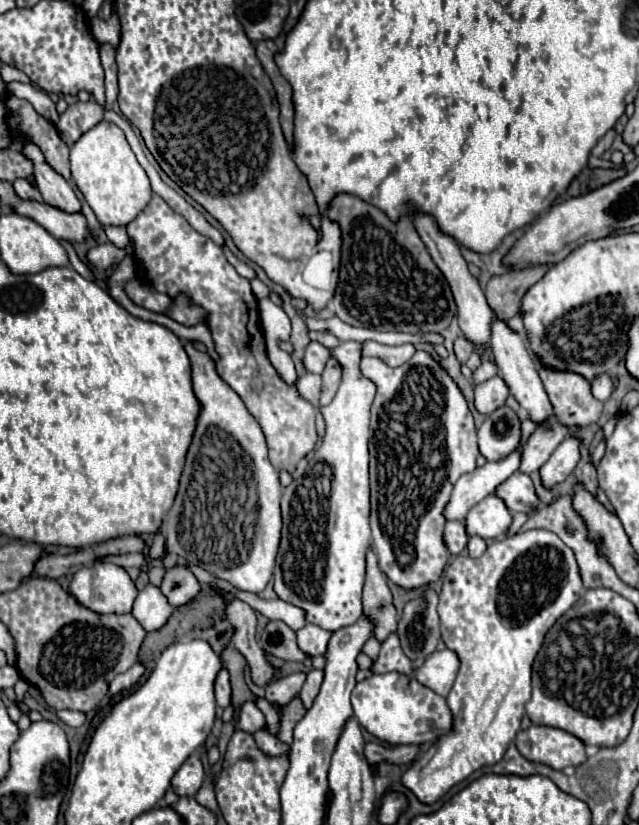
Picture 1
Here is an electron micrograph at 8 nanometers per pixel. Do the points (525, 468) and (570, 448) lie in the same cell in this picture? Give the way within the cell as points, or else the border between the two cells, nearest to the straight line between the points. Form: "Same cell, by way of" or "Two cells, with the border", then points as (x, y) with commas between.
Two cells, with the border (539, 471), (548, 461), (552, 452), (560, 445), (560, 442), (565, 440), (565, 437), (569, 437), (570, 434)

